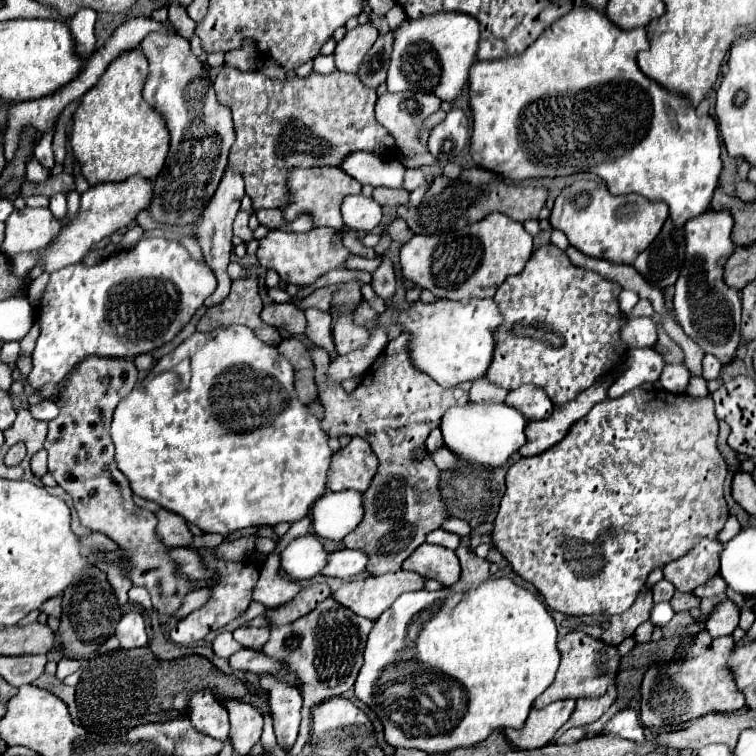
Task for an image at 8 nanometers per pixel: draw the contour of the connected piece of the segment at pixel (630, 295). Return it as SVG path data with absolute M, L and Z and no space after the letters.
M623 289L621 295L619 295L619 307L621 307L621 311L623 311L625 315L631 313L631 309L635 307L637 301L639 301L639 295L637 295L635 291L627 291L627 289Z

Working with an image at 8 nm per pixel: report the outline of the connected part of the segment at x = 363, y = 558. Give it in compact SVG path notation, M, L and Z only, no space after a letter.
M341 549L329 555L327 567L321 571L327 577L341 577L349 579L353 575L367 571L367 553L361 549Z

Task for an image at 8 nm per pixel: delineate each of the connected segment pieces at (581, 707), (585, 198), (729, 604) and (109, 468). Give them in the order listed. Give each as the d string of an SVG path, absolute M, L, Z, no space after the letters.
M611 681L611 685L609 685L609 689L607 689L605 695L601 695L601 697L589 697L589 699L577 699L577 707L575 707L573 715L563 725L563 729L557 733L557 737L563 731L571 729L571 727L583 727L583 725L599 719L605 713L605 709L609 709L613 705L615 697L617 697L617 687L615 687L615 681Z
M575 181L555 199L551 225L567 235L569 243L581 253L613 263L631 263L659 235L667 219L665 203L651 203L637 193L611 195L603 183Z
M727 599L715 607L715 611L705 623L705 629L709 631L709 635L717 639L723 635L731 635L737 629L737 625L739 625L739 609L733 601Z
M89 357L89 361L81 361L77 369L73 369L71 377L63 383L55 403L59 407L59 415L49 421L49 435L45 441L45 449L49 453L49 473L55 477L57 485L61 485L71 497L75 511L81 519L81 523L93 531L99 531L113 539L123 551L125 557L131 563L131 569L127 571L127 579L133 585L143 585L149 595L153 609L159 615L175 615L183 603L183 599L195 591L193 581L187 579L187 575L179 569L179 565L171 559L169 549L163 545L159 539L155 527L157 527L157 517L151 511L139 511L139 507L131 499L131 487L127 477L117 469L115 459L113 459L113 441L109 435L111 429L111 417L117 407L117 403L131 393L137 381L137 369L131 359L105 359L105 357Z

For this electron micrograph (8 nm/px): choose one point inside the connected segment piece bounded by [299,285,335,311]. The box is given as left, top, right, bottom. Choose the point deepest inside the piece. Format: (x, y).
(320, 299)

